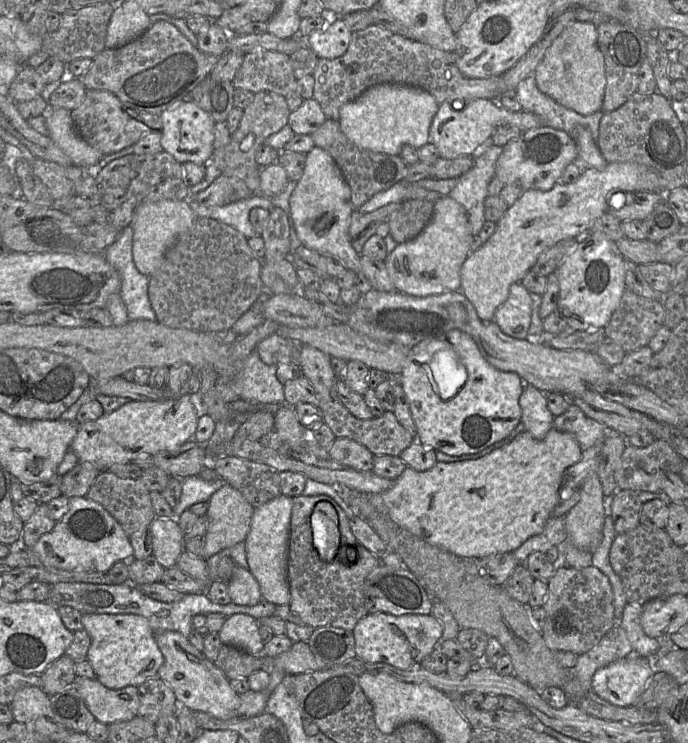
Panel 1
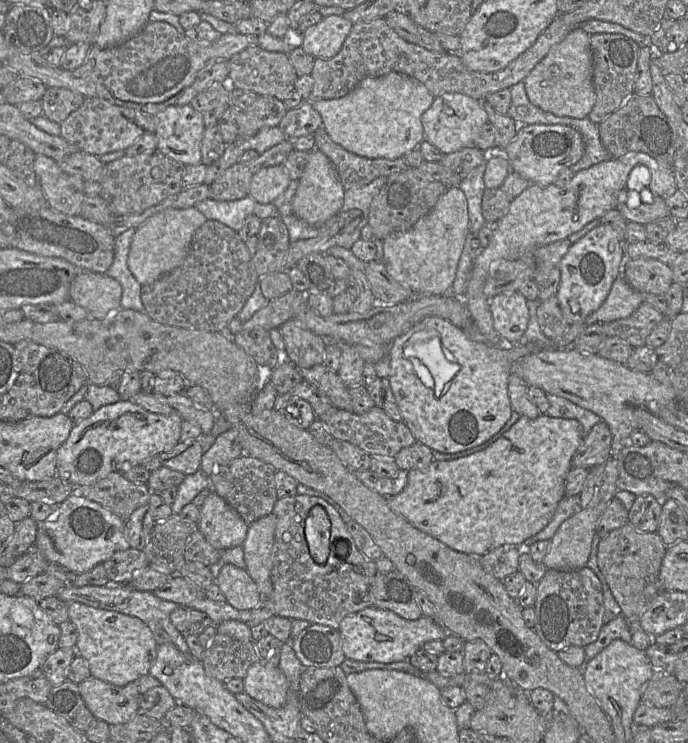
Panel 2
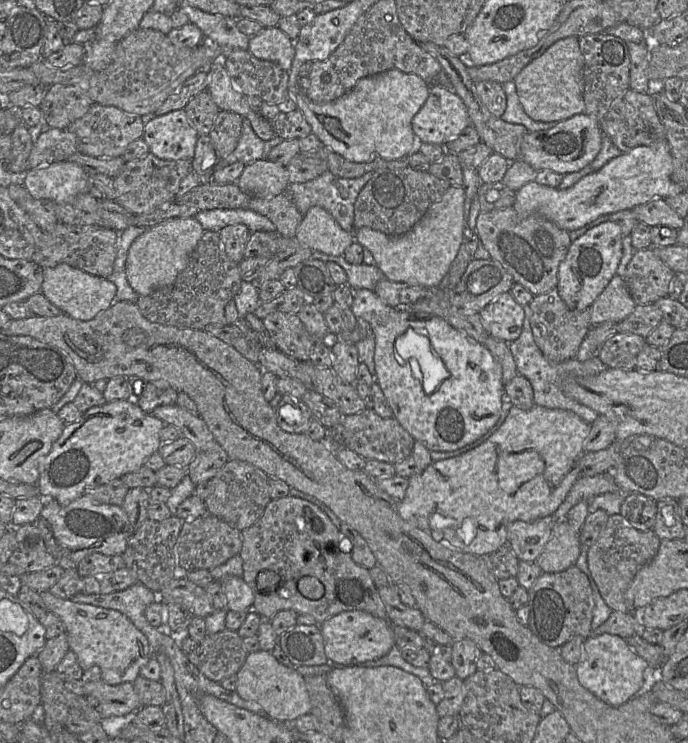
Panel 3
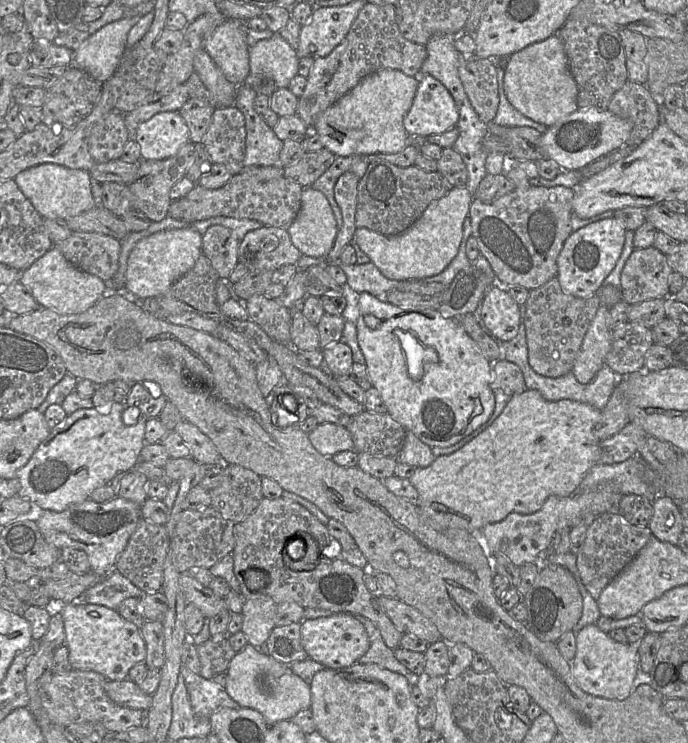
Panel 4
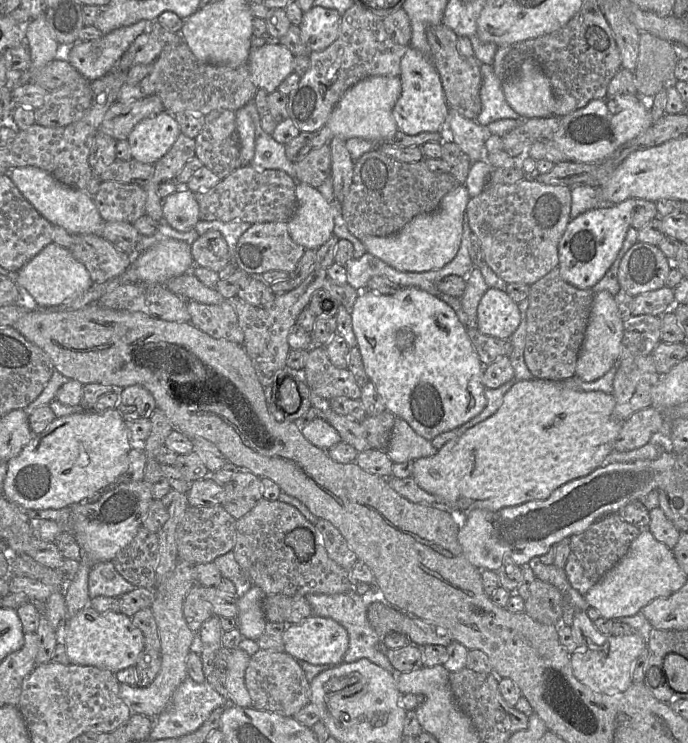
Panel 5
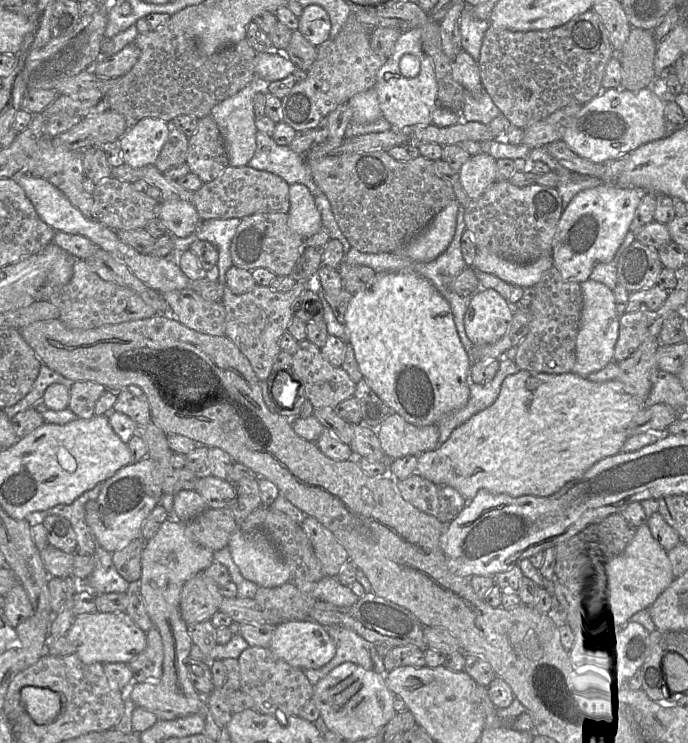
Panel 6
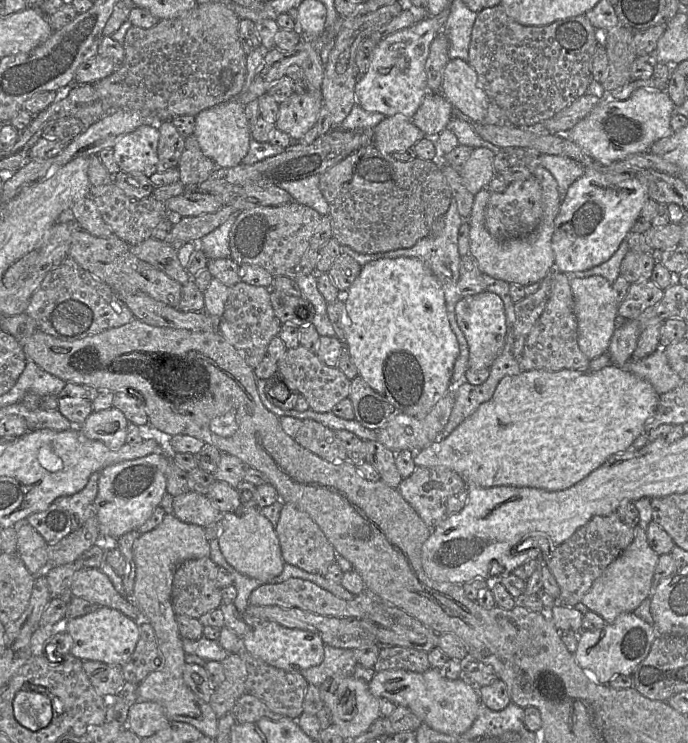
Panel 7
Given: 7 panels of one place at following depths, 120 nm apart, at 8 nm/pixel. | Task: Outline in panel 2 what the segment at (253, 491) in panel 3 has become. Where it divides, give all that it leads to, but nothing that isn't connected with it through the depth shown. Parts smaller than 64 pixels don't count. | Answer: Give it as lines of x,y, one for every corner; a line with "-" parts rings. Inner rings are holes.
239,456
216,468
210,478
209,489
232,507
248,524
272,513
278,500
275,486
274,470
267,463
250,457

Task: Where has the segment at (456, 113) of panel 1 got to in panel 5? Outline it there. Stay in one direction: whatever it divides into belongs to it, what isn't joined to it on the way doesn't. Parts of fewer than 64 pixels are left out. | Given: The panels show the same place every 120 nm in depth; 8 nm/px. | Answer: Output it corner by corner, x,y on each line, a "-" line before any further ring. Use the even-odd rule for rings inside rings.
409,45
400,63
401,95
393,108
398,131
408,135
439,131
449,111
440,76
432,61

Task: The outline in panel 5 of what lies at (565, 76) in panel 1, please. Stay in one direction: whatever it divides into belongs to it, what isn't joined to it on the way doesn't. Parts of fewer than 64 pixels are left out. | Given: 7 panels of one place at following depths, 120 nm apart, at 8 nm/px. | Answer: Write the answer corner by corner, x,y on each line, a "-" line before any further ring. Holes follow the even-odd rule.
526,59
502,82
508,104
522,118
553,115
554,94
549,78
535,59

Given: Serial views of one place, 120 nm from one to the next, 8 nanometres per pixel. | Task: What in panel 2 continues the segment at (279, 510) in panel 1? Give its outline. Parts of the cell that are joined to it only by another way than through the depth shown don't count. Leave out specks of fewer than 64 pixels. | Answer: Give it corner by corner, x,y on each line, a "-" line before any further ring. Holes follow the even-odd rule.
273,513
249,525
242,544
246,571
256,583
263,599
273,593
271,580
272,548
277,519

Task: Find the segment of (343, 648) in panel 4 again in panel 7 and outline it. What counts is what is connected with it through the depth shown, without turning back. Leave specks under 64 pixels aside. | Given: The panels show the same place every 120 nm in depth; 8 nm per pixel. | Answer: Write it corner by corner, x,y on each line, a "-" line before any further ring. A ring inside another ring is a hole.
264,621
252,627
241,638
242,648
265,663
287,672
301,672
319,665
324,659
324,642
308,630
287,628
276,622

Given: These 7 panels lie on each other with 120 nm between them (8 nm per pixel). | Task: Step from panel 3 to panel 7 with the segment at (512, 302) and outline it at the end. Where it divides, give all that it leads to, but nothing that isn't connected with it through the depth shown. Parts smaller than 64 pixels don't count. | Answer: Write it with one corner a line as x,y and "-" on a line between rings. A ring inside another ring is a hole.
487,290
464,296
455,305
455,315
469,346
468,369
490,368
505,344
506,315
501,297

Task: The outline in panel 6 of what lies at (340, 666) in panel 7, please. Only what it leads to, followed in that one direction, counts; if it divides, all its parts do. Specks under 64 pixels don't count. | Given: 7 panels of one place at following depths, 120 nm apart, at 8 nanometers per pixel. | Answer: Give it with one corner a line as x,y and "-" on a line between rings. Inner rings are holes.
331,625
324,627
336,646
334,657
319,669
304,669
304,673
314,686
332,669
344,662
352,662
366,670
372,670
373,662
370,657
371,643
355,631
348,628

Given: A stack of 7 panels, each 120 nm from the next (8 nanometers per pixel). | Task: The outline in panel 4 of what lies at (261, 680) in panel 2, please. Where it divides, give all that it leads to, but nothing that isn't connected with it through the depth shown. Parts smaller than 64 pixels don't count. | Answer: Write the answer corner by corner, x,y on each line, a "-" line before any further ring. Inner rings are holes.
248,644
242,651
236,653
227,670
228,679
224,687
228,695
242,708
252,708
260,712
269,723
291,720
298,712
311,708
311,690
301,677
293,673
286,673
277,679
276,690
265,691
260,684
260,677
275,662
279,662
266,654
263,649
258,649

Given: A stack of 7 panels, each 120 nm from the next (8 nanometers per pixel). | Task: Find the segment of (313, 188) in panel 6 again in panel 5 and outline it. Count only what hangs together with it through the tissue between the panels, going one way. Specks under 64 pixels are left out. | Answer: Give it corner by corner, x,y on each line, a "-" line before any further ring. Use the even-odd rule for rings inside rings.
253,100
245,107
255,126
255,153
249,165
256,171
280,170
295,179
295,163
287,158
285,145
278,143
272,135
263,130
260,124
261,116

